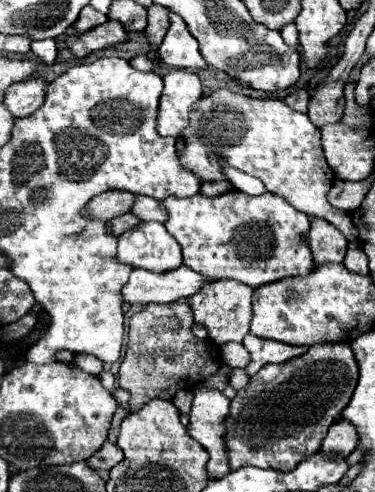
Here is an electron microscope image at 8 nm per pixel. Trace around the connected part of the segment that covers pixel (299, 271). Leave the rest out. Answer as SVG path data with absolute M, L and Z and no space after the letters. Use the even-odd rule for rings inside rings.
M230 191L228 195L208 199L204 195L194 195L188 199L164 199L162 205L168 209L168 221L164 223L168 233L182 245L184 263L196 273L208 275L212 279L236 279L250 287L260 287L284 277L308 275L316 269L312 251L308 247L310 219L306 213L294 209L288 201L274 193L264 193L260 197L250 197L240 191Z

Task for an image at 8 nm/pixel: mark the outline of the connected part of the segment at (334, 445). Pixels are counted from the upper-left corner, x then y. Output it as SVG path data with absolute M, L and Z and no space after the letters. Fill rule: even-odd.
M340 419L330 427L330 431L322 443L322 451L326 455L334 455L334 457L348 457L356 449L356 445L358 445L356 427L350 421Z

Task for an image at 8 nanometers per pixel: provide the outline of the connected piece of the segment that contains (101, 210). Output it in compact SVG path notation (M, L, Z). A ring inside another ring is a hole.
M106 191L106 193L100 193L88 203L88 215L108 221L112 217L130 213L136 197L138 195L130 193L130 191Z

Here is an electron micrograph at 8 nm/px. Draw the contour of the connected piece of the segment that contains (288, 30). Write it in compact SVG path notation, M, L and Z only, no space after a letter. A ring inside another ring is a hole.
M294 23L286 25L280 33L282 33L282 39L284 39L290 47L298 47L298 29L296 29Z

